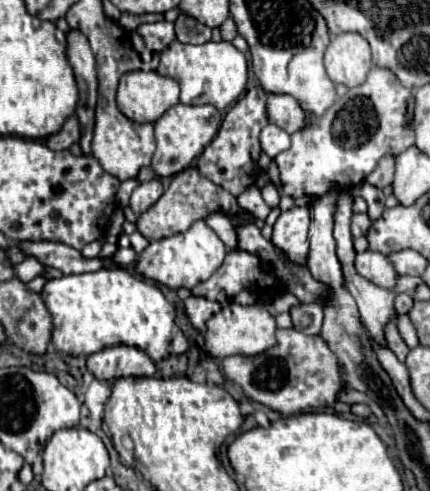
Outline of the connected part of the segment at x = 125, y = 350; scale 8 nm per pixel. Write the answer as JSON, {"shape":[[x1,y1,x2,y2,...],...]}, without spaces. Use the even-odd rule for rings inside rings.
{"shape":[[131,346,105,348,87,356,87,370,97,380,117,380,127,376,153,376,157,372,153,360]]}

